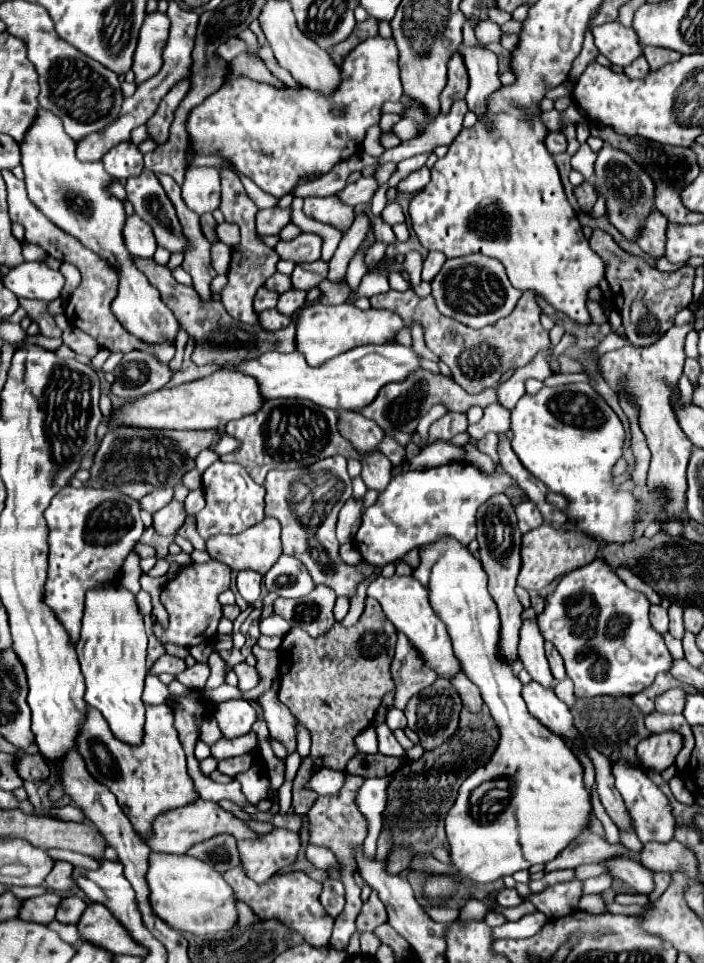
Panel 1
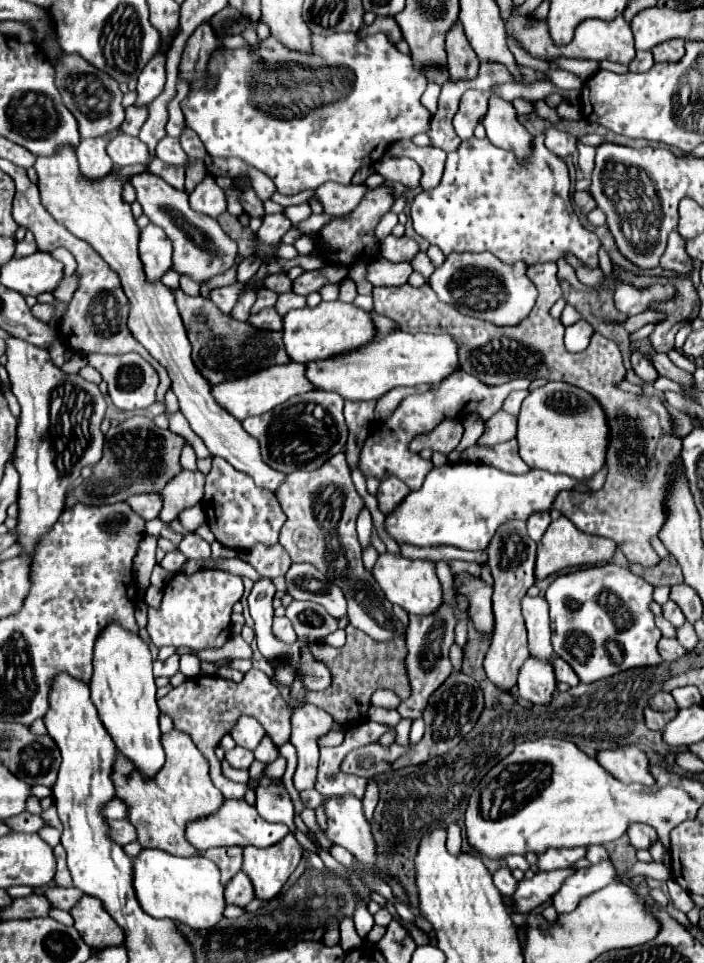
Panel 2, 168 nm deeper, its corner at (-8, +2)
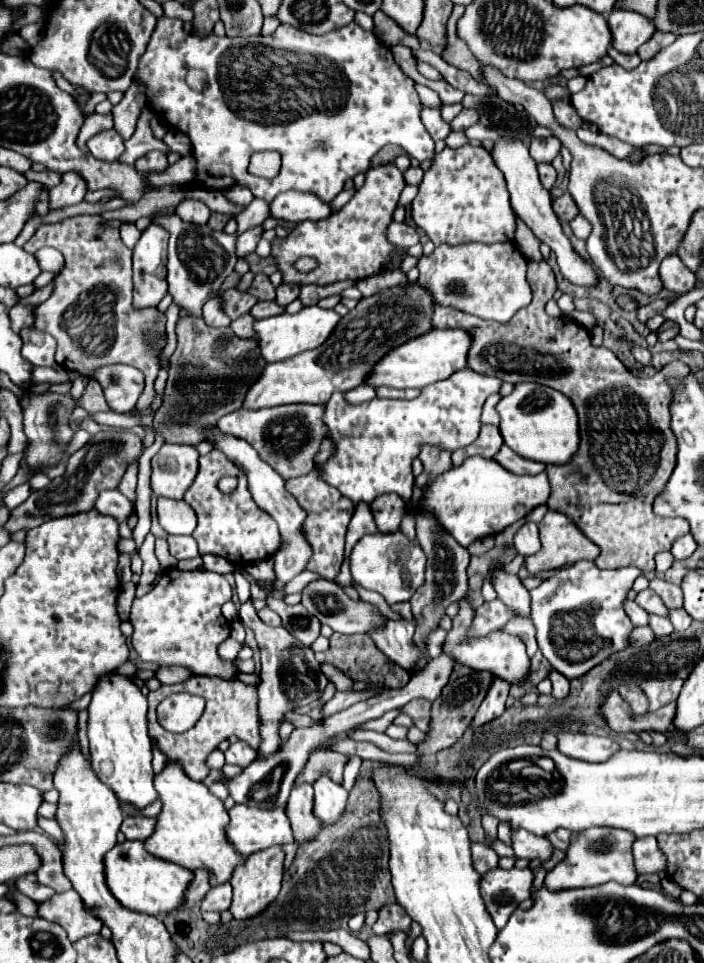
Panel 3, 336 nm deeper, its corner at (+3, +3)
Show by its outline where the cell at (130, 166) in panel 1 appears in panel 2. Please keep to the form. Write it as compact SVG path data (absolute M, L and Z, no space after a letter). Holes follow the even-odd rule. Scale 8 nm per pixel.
M123 133L111 139L111 143L107 145L107 153L117 167L127 167L127 165L137 165L137 163L147 167L153 159L147 145L141 143L139 137L131 137Z

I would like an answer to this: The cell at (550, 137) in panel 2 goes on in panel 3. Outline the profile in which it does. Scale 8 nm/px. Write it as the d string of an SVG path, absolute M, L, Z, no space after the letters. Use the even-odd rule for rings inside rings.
M552 136L550 138L536 138L536 140L532 140L532 144L530 144L530 156L540 164L540 162L552 162L556 156L558 156L558 152L560 152L560 144L558 144L558 140L554 140Z

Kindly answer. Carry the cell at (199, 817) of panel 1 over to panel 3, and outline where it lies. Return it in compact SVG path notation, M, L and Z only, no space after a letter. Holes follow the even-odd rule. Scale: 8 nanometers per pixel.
M236 804L228 814L230 814L230 824L226 828L228 840L244 856L266 850L270 846L284 846L294 842L284 808L266 810Z

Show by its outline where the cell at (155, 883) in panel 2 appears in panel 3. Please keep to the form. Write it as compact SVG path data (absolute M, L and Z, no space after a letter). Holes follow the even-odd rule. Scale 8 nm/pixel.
M126 840L116 844L112 850L104 854L104 878L110 894L128 910L142 914L170 914L178 910L184 902L184 892L192 882L192 872L186 868L178 868L178 864L170 864L166 860L158 860L144 850L142 840Z

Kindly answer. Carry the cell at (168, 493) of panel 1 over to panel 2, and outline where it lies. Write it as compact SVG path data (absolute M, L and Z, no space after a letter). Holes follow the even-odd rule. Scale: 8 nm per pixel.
M145 493L145 495L137 495L137 497L129 497L127 499L129 505L133 505L133 509L137 509L137 513L141 513L141 517L155 519L159 517L159 511L163 507L163 499L159 493Z

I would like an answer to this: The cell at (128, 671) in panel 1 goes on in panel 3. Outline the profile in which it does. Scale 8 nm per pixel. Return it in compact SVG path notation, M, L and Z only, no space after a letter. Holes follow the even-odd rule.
M110 672L100 676L88 712L90 762L98 780L102 780L120 802L144 810L158 798L152 770L152 742L146 728L146 698L130 676Z

